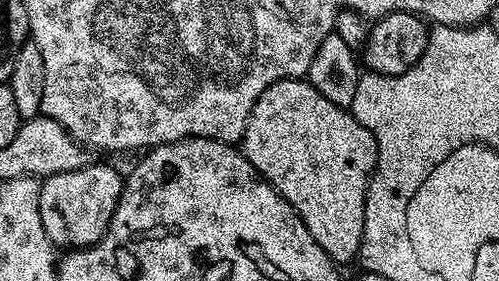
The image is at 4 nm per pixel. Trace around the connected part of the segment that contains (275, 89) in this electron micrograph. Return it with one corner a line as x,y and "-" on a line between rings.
281,78
267,87
259,100
255,100
239,149
261,176
281,193
283,200
295,208
303,224
307,224
307,232
315,236
315,244
327,252
330,260
344,264
360,255
365,194
377,166
377,145
375,136
355,120
352,112
344,106
331,104
331,100
327,100
327,96
305,78

